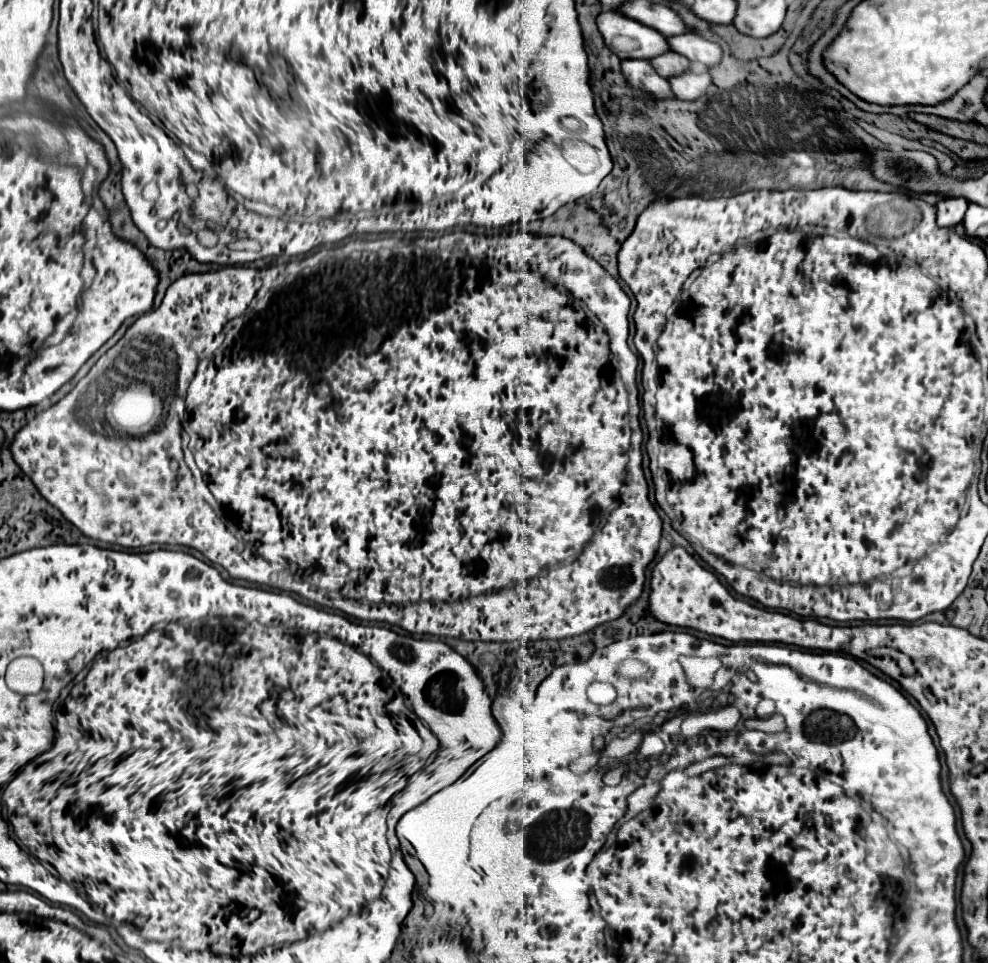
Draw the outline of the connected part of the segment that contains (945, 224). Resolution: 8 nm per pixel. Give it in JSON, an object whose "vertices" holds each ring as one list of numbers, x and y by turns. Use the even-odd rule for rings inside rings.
{"vertices":[[948,198,948,200,938,200,936,204,936,224,940,228,954,228,962,222,966,214,968,202,964,198]]}

